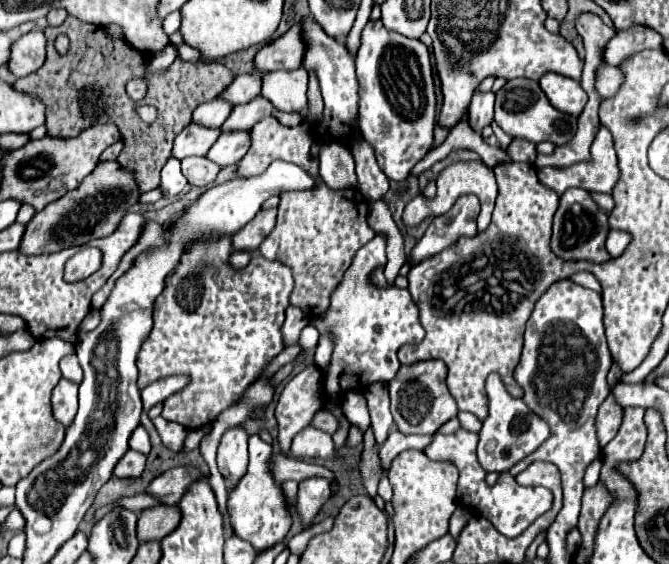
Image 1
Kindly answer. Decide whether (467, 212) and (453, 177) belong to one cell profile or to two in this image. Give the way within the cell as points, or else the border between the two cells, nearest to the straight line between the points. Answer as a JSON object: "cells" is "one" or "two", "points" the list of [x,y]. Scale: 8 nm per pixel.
{"cells":"two","points":[[432,218],[449,212],[461,196],[474,194],[480,202],[480,214],[477,221],[478,233]]}

